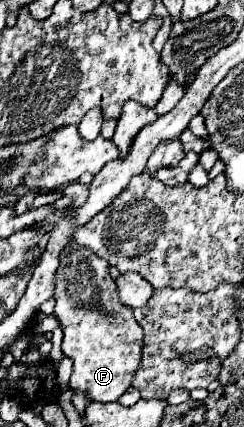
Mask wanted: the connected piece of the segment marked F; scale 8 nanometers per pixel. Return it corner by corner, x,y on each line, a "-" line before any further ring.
69,248
61,254
55,284
55,318
63,328
61,350
73,360
69,390
89,400
119,400
131,386
141,364
145,344
143,328
137,324
133,310
121,304
117,286
109,276
105,260
87,248

